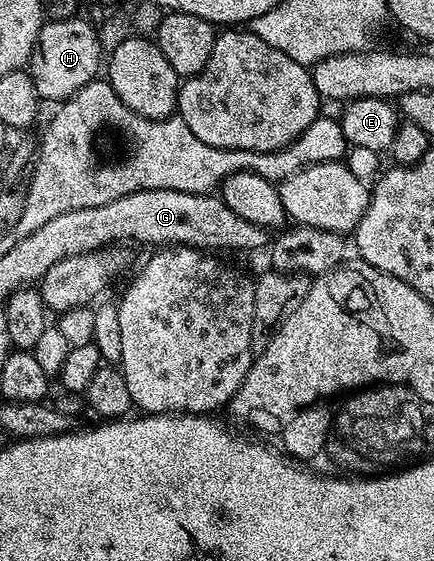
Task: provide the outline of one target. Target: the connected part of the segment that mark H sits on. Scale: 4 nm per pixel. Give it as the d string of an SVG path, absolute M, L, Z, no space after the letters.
M76 16L54 17L41 27L33 55L27 67L35 80L35 88L46 103L60 104L79 93L88 82L94 81L103 70L103 51L94 23Z

